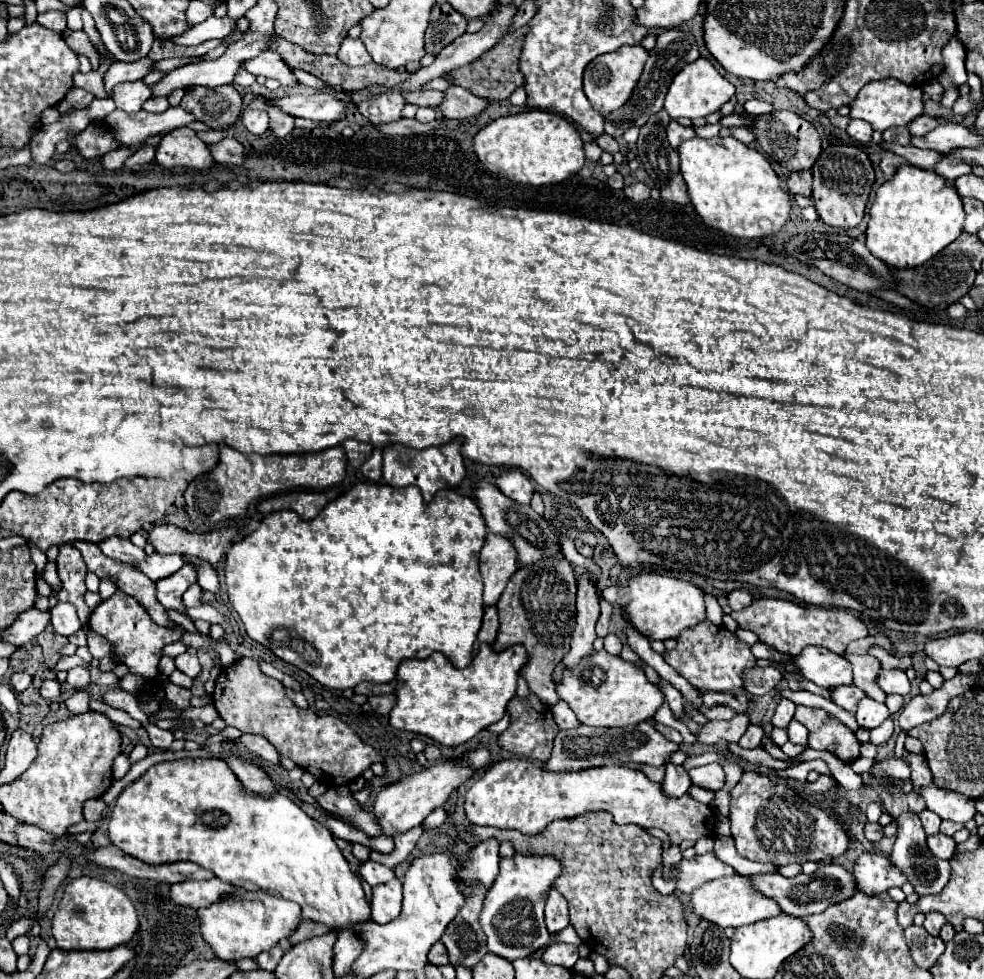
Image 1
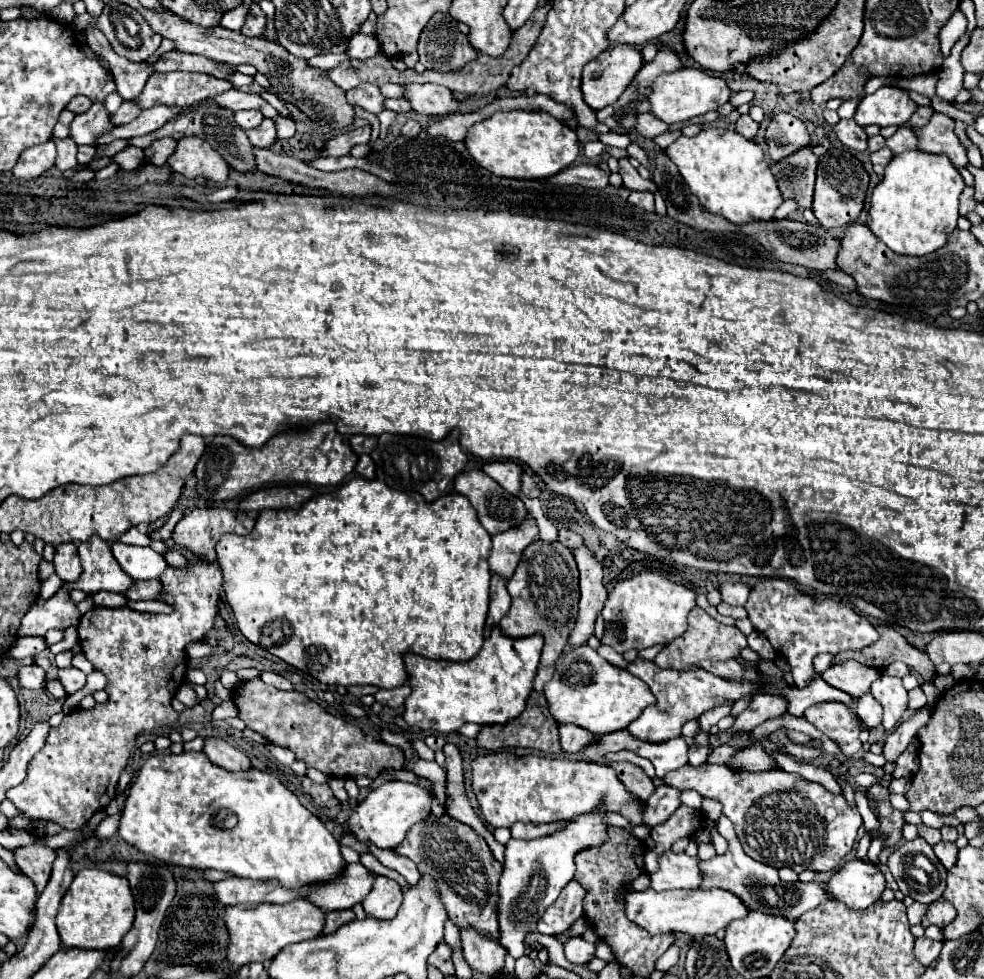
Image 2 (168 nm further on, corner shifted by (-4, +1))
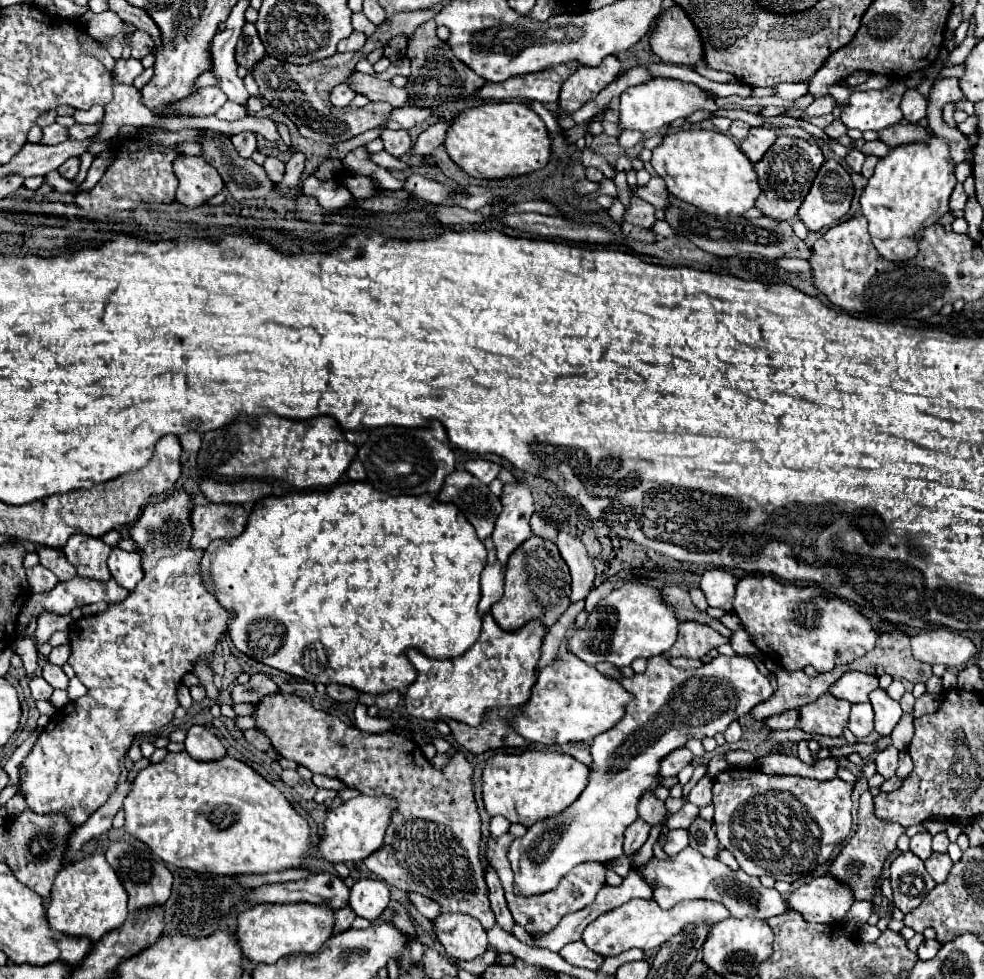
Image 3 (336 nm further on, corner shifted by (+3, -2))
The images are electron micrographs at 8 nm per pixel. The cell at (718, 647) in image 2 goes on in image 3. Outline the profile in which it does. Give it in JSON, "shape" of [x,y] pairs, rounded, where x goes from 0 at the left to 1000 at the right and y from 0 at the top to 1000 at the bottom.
{"shape":[[[694,634],[690,638],[688,655],[678,667],[674,667],[674,671],[676,673],[686,673],[686,671],[714,673],[723,663],[729,663],[735,657],[741,657],[741,653],[729,647],[727,642],[723,642],[721,638],[714,638],[708,634]]]}

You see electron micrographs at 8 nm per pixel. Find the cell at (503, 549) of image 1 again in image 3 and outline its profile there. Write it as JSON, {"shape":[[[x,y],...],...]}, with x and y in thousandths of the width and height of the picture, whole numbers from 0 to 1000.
{"shape":[[[536,493],[511,495],[511,524],[503,532],[503,542],[499,546],[505,569],[509,577],[515,577],[517,567],[542,546],[540,542],[540,526],[544,524],[540,499]]]}

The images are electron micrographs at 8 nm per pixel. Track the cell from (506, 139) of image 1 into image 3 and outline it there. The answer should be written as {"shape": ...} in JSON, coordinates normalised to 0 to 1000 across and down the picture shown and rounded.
{"shape":[[[493,105],[462,120],[454,134],[452,152],[479,181],[515,183],[552,173],[560,160],[560,140],[552,122],[534,105]]]}

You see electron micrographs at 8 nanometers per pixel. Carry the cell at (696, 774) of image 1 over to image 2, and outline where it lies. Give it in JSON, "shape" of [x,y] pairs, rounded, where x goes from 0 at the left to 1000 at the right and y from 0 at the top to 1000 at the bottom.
{"shape":[[[715,780],[715,782],[693,782],[691,787],[685,787],[675,793],[679,803],[685,803],[689,807],[707,807],[713,813],[726,815],[734,821],[734,831],[742,836],[746,842],[746,850],[758,868],[762,876],[768,880],[776,880],[780,885],[791,887],[805,887],[809,893],[817,889],[827,891],[841,891],[850,889],[856,880],[856,876],[866,868],[872,846],[876,844],[876,836],[870,827],[870,823],[864,823],[858,813],[846,811],[837,803],[829,799],[821,799],[813,795],[811,791],[801,791],[797,787],[778,787],[778,789],[758,789],[758,787],[746,787],[742,782],[730,782],[730,780]]]}

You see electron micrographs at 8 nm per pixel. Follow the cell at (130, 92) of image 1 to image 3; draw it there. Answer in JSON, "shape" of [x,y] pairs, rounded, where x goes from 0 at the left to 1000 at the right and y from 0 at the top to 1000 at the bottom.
{"shape":[[[135,58],[131,60],[119,60],[117,68],[115,68],[115,79],[119,85],[125,87],[135,87],[137,79],[141,79],[145,75],[145,66],[143,62],[137,62]]]}

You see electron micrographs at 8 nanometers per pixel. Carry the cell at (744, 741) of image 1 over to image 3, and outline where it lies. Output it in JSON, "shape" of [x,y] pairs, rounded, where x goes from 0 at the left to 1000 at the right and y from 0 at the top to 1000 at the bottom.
{"shape":[[[804,724],[804,726],[792,728],[788,732],[782,732],[777,736],[777,741],[782,745],[808,745],[810,743],[810,736],[812,736],[812,728],[808,724]]]}

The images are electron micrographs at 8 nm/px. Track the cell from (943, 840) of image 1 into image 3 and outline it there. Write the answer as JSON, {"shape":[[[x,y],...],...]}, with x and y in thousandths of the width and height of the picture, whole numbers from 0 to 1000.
{"shape":[[[946,871],[946,875],[940,879],[940,886],[944,894],[950,898],[950,902],[958,902],[968,886],[968,879],[962,871]]]}

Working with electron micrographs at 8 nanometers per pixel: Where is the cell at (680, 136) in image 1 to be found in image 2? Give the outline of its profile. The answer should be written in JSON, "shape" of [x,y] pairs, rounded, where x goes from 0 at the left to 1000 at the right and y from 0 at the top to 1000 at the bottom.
{"shape":[[[659,114],[646,118],[646,129],[644,129],[644,131],[646,131],[646,135],[652,137],[654,141],[665,141],[665,139],[669,139],[669,137],[673,137],[673,135],[679,133],[677,125],[669,125],[669,123],[661,121]]]}

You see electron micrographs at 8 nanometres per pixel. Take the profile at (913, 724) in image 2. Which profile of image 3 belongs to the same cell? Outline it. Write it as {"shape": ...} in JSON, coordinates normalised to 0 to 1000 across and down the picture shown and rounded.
{"shape":[[[903,761],[903,763],[899,763],[895,769],[891,769],[891,773],[889,773],[891,790],[895,790],[899,796],[903,796],[905,792],[910,792],[912,771],[914,771],[914,767],[912,767],[908,761]]]}

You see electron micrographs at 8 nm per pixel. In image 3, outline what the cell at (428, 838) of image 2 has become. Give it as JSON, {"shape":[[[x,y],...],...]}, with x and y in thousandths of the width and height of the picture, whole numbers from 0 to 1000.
{"shape":[[[282,706],[269,710],[265,716],[257,718],[257,722],[259,728],[255,732],[261,736],[261,745],[275,755],[275,761],[284,767],[286,773],[312,783],[316,790],[342,794],[353,800],[353,804],[365,806],[371,812],[399,812],[405,818],[389,865],[369,879],[375,890],[379,890],[403,908],[424,910],[436,918],[442,918],[448,926],[448,933],[475,933],[479,937],[485,937],[493,949],[503,947],[503,935],[499,931],[495,914],[493,890],[487,877],[489,835],[481,816],[481,788],[471,769],[464,769],[456,777],[456,781],[446,788],[432,775],[424,759],[401,749],[383,751],[365,747],[363,743],[355,743],[347,734],[318,724],[302,710]]]}

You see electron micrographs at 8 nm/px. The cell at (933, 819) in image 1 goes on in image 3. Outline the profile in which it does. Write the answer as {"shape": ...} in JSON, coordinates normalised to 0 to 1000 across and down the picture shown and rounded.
{"shape":[[[938,849],[938,851],[932,851],[930,855],[926,855],[926,869],[934,877],[940,879],[946,873],[946,851]]]}

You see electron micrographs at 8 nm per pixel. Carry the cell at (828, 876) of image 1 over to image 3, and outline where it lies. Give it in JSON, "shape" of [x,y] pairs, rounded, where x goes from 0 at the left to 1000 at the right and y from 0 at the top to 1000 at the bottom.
{"shape":[[[702,865],[682,877],[664,875],[655,886],[651,886],[651,892],[664,906],[664,918],[674,928],[680,928],[696,918],[725,918],[735,922],[749,939],[782,939],[800,933],[800,920],[790,908],[779,908],[769,896],[759,894],[755,888],[745,890],[731,877],[718,877]]]}

